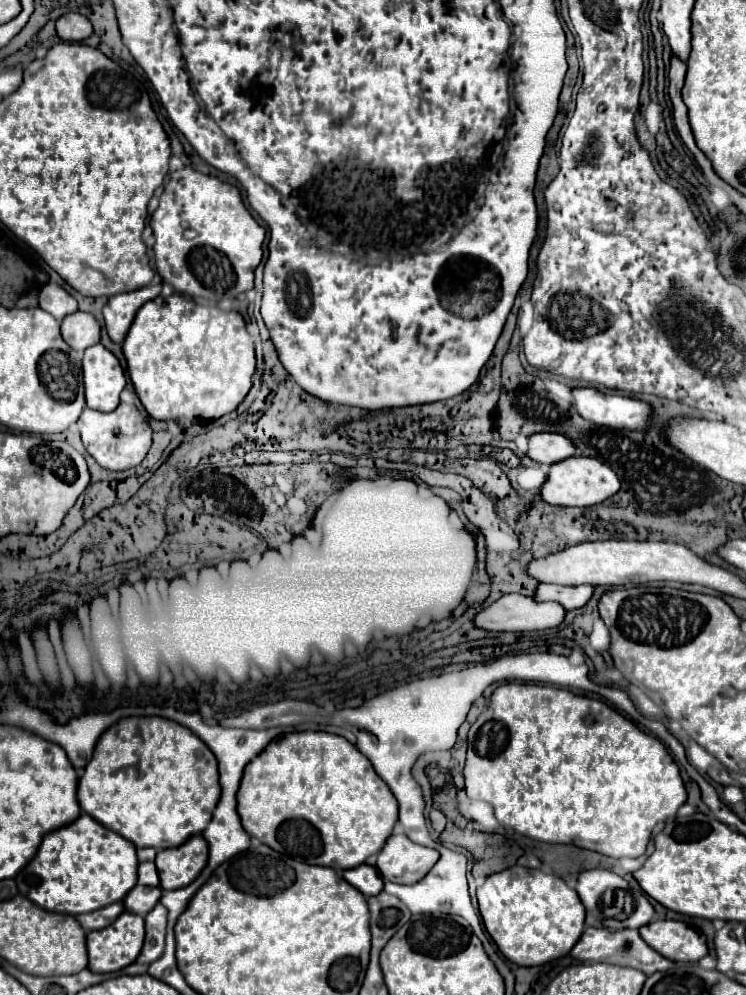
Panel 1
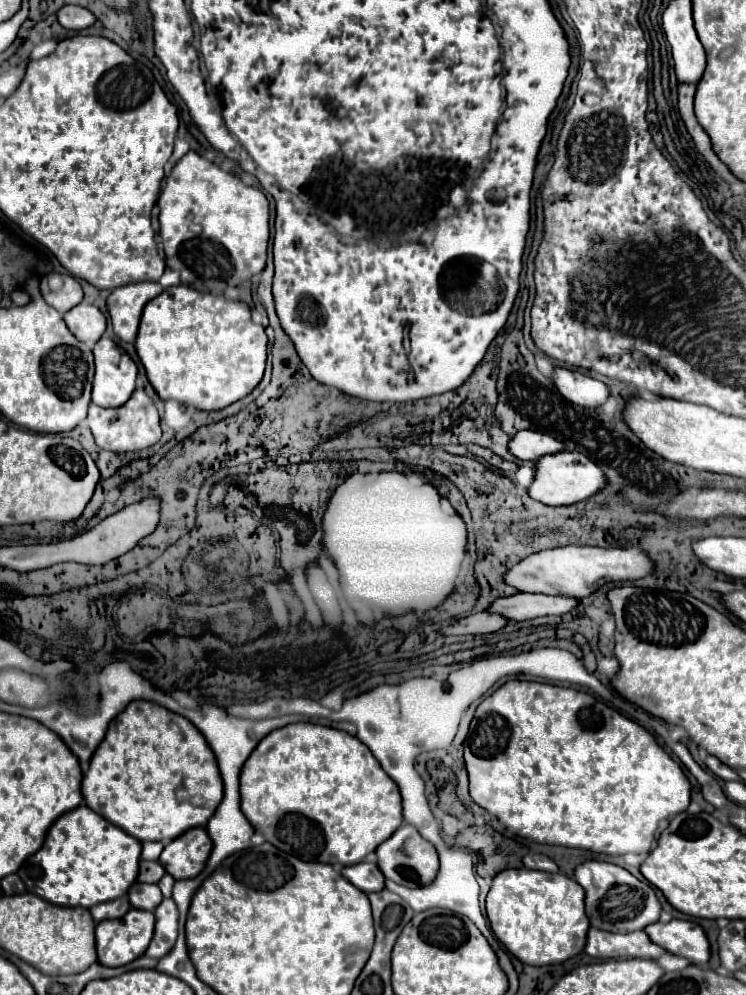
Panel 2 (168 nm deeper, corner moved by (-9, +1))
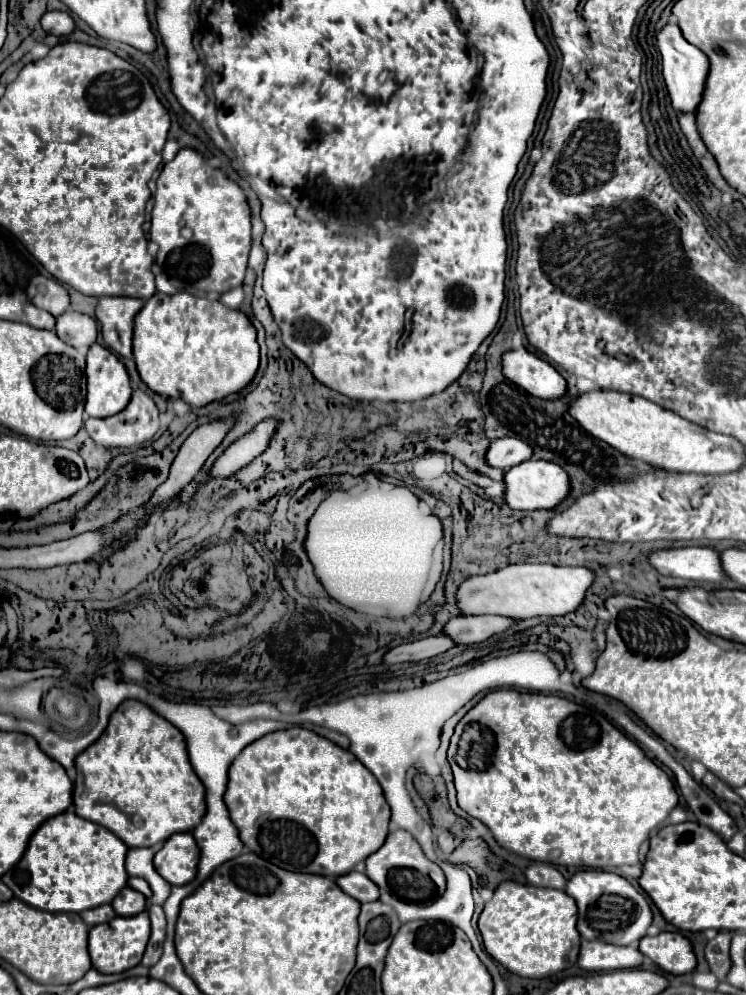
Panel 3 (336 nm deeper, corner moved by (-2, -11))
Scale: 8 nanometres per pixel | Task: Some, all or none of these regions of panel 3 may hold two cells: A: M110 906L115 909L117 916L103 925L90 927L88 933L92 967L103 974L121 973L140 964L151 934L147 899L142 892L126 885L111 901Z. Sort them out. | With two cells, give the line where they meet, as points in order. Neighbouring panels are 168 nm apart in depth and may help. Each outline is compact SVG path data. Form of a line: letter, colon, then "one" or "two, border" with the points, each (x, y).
A: two, border (146, 909), (133, 916), (117, 915)

